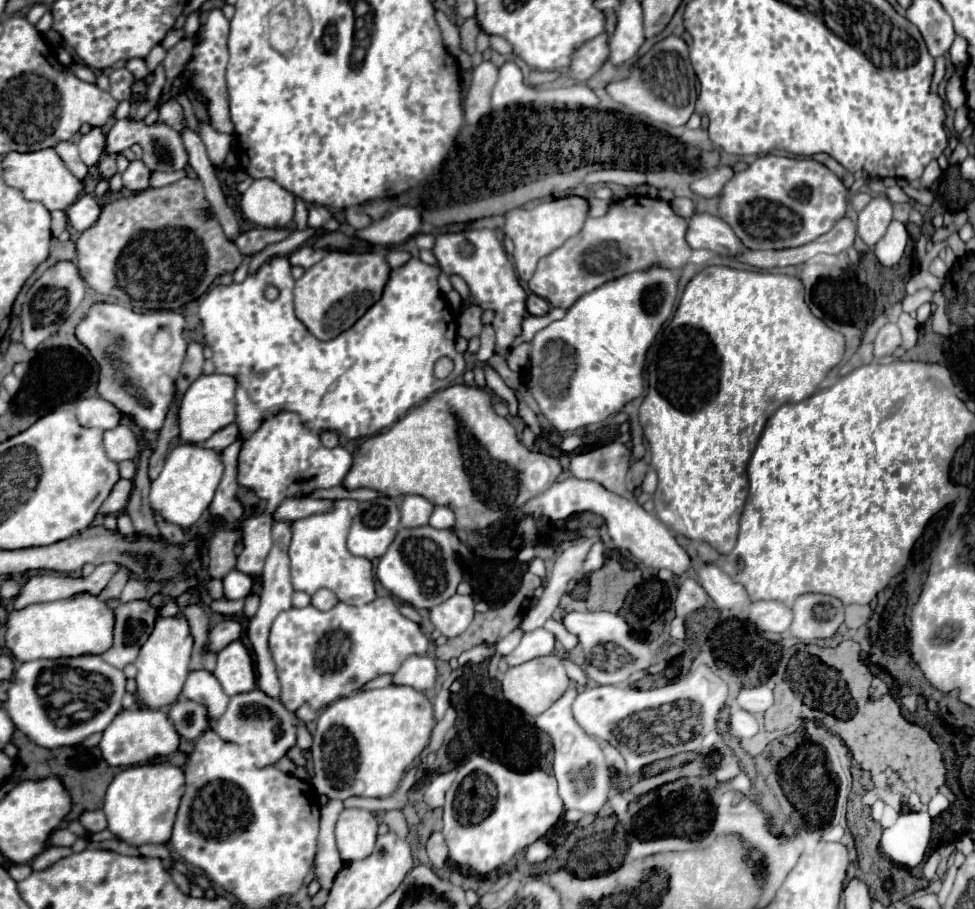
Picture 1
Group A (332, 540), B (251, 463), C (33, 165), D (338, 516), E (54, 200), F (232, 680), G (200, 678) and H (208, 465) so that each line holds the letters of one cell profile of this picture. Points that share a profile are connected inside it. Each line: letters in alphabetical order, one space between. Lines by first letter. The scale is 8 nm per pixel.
A D
B
C E
F
G
H

